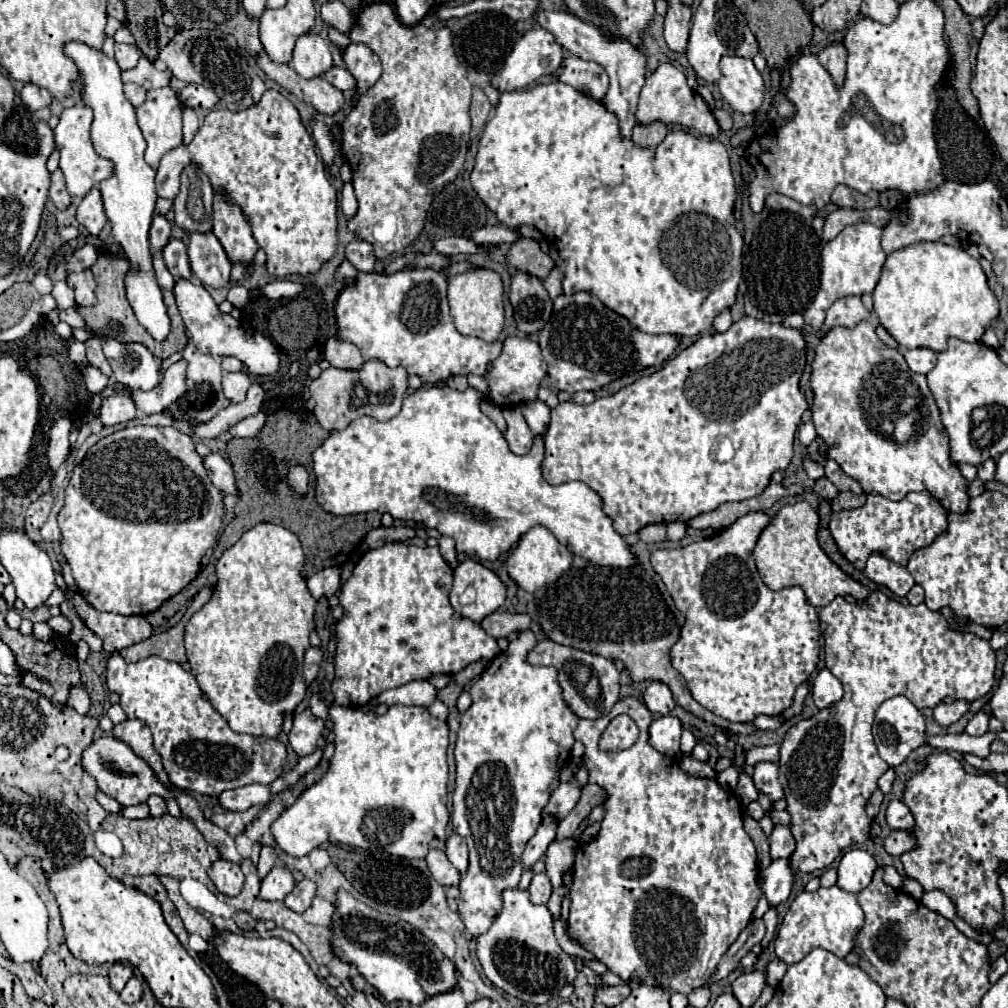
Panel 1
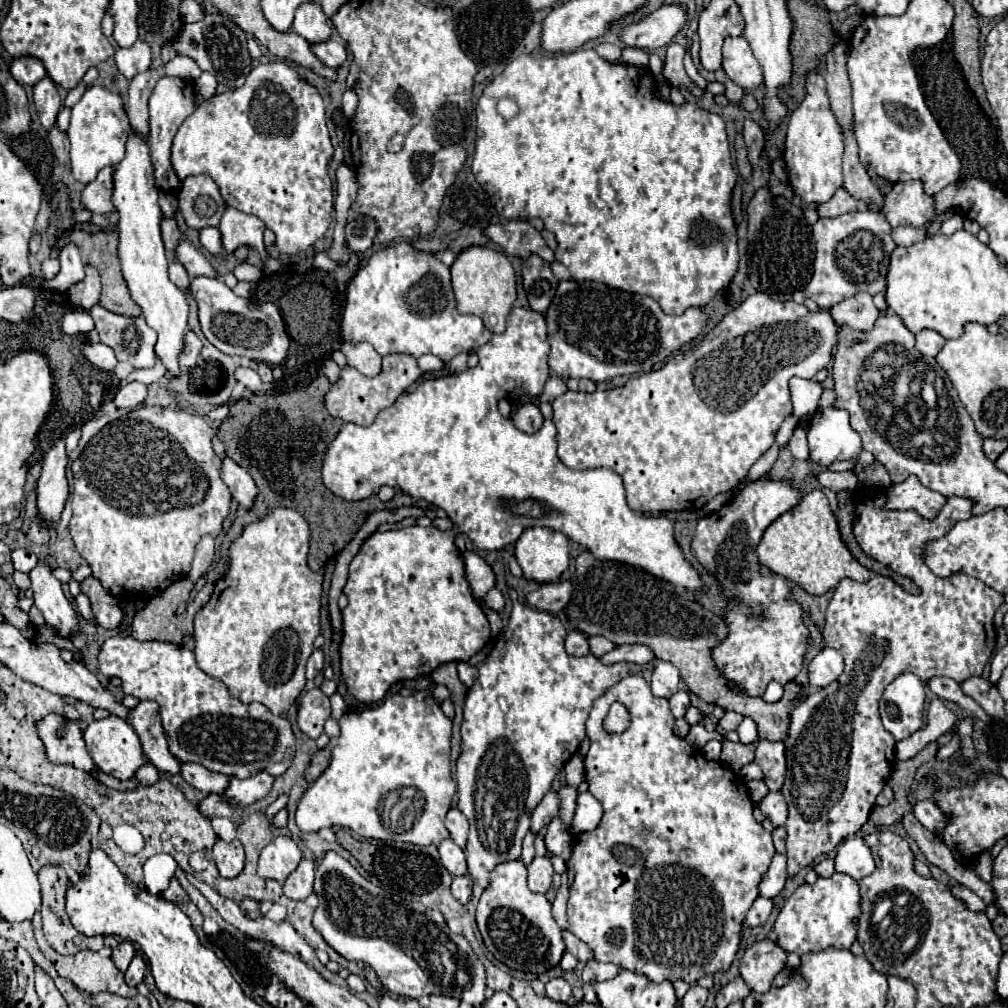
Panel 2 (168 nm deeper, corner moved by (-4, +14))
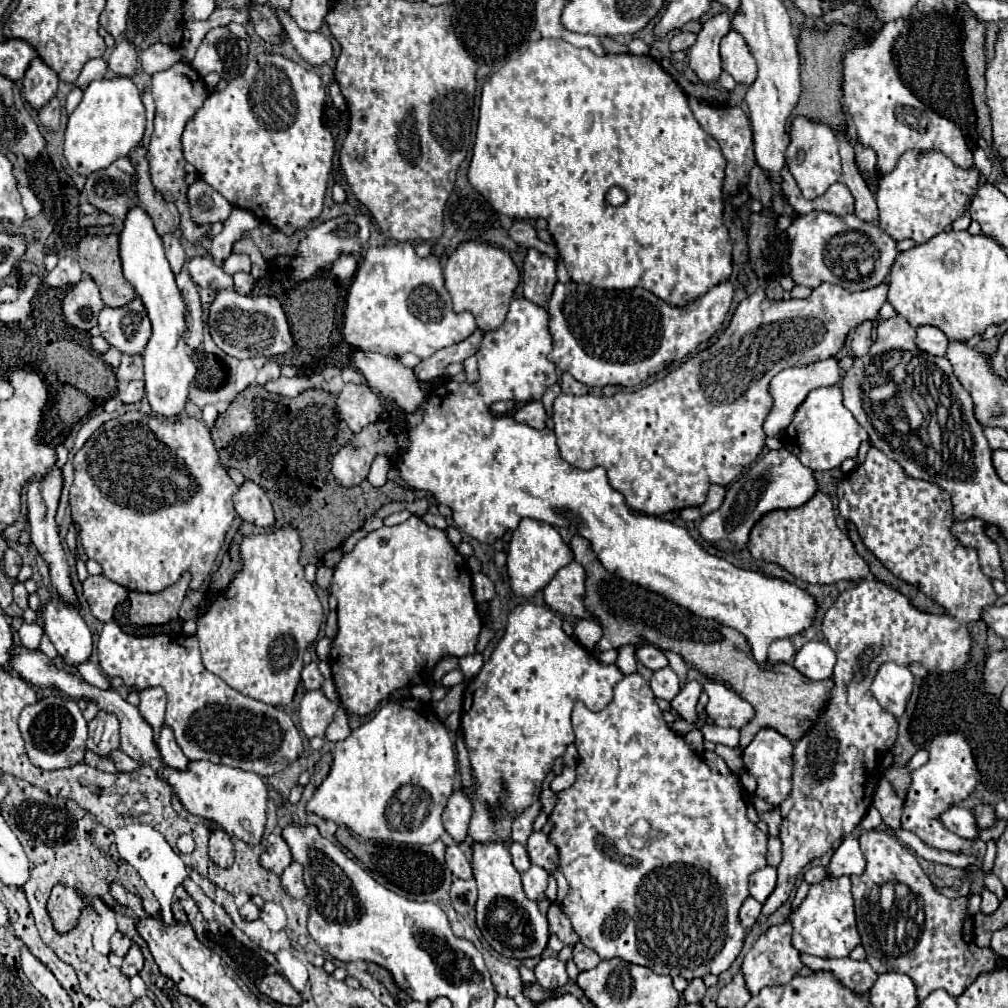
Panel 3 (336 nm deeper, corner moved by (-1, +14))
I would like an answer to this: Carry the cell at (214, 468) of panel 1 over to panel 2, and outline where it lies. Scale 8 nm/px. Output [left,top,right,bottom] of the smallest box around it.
[222,458,258,510]

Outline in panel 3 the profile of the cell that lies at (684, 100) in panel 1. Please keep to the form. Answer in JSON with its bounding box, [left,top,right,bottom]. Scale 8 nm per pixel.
[669,32,695,52]

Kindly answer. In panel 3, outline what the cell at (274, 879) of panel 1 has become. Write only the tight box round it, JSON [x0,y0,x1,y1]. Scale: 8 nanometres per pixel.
[261,834,293,876]

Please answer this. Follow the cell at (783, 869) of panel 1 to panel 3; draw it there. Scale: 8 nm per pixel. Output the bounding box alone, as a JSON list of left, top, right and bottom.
[749,866,777,902]

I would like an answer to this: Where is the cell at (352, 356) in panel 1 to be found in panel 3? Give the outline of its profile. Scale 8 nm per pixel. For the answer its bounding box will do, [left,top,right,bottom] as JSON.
[353,350,425,412]

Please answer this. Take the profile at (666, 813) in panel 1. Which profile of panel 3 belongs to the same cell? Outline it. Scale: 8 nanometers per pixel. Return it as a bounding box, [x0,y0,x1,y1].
[549,674,767,982]

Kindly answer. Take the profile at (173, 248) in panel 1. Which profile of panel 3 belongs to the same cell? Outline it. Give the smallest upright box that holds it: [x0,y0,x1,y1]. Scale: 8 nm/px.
[187,256,233,288]

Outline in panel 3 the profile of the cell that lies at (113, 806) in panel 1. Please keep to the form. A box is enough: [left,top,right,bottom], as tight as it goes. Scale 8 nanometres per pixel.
[19,696,87,770]

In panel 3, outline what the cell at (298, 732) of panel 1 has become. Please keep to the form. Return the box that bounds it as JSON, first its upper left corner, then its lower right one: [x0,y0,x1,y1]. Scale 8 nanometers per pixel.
[299,690,339,738]

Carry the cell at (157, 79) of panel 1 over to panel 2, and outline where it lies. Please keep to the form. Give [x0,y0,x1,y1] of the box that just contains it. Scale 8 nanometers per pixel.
[114,40,152,80]

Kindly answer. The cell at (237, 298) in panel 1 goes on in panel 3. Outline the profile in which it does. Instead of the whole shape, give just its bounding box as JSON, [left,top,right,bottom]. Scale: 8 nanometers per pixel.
[223,254,251,274]

